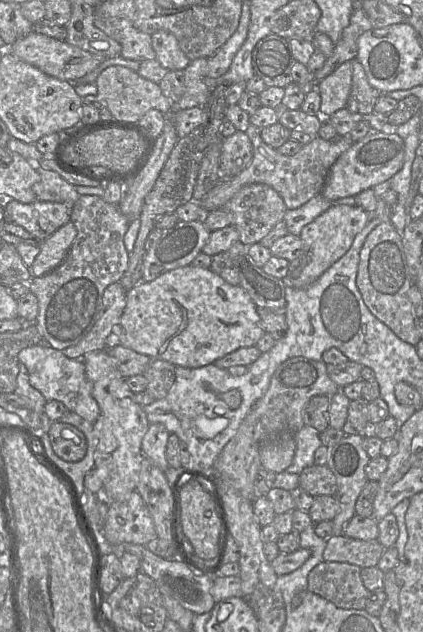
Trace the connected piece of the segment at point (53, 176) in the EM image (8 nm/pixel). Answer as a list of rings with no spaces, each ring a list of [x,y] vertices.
[[[36,166],[40,175],[40,181],[32,186],[37,200],[58,202],[58,203],[75,203],[80,194],[76,187],[68,183],[58,173],[52,170],[46,170]]]

